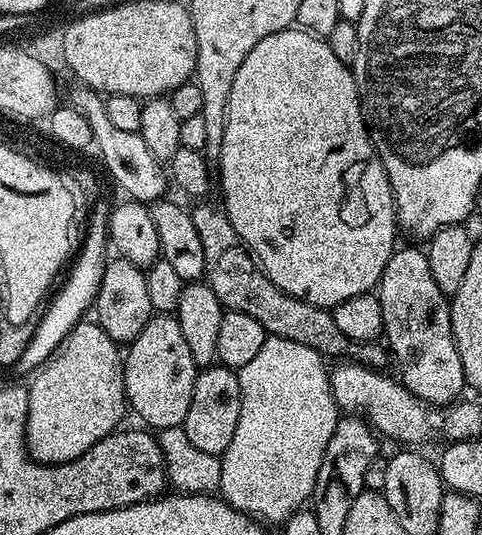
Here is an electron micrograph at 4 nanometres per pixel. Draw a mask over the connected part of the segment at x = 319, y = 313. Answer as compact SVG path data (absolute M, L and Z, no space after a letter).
M199 205L190 210L203 250L203 279L226 310L241 310L257 323L261 323L268 336L289 339L317 350L322 356L346 356L351 342L333 322L330 310L324 306L305 303L287 292L281 291L269 280L258 264L249 256L248 250L229 223L226 213L211 205Z

